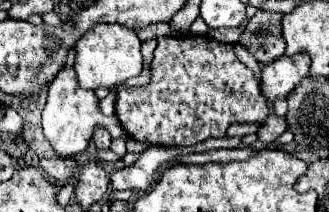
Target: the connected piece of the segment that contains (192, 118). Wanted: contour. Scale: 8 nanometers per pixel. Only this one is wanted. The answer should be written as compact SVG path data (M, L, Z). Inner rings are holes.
M160 36L154 50L150 84L138 88L120 86L116 116L128 136L138 142L152 146L194 146L206 138L224 138L232 124L264 122L268 118L268 106L260 94L260 80L234 56L232 44L216 42L210 36Z

